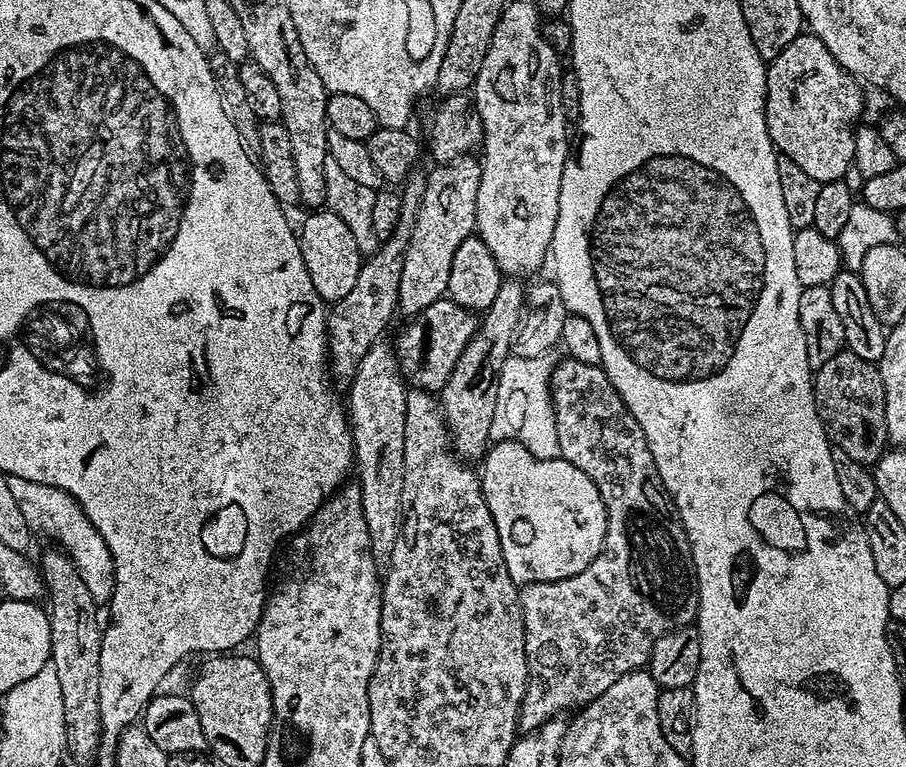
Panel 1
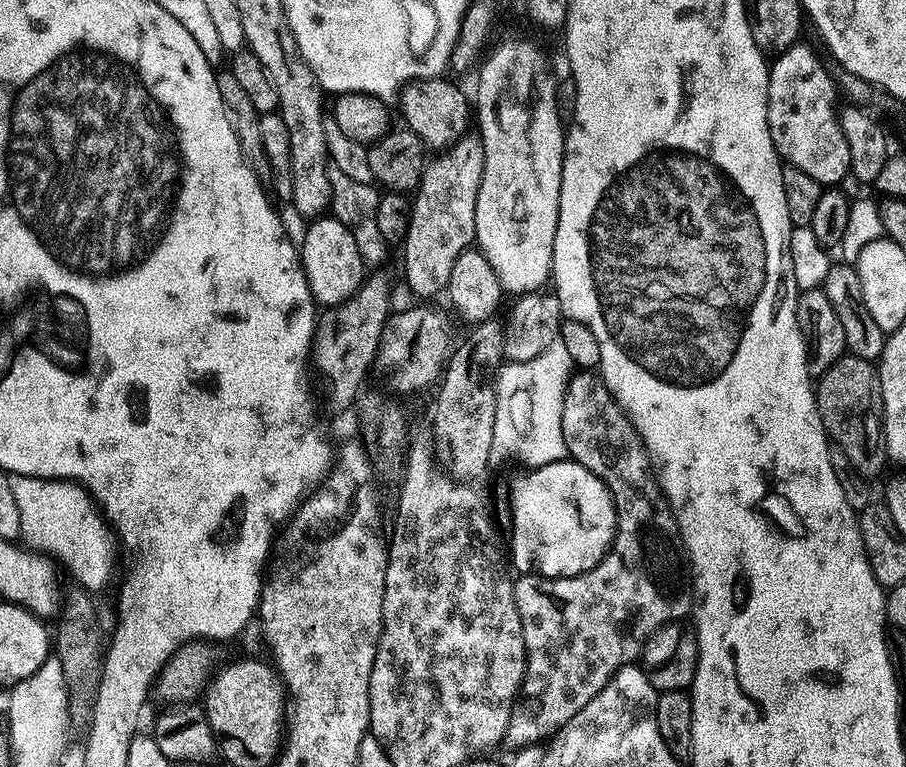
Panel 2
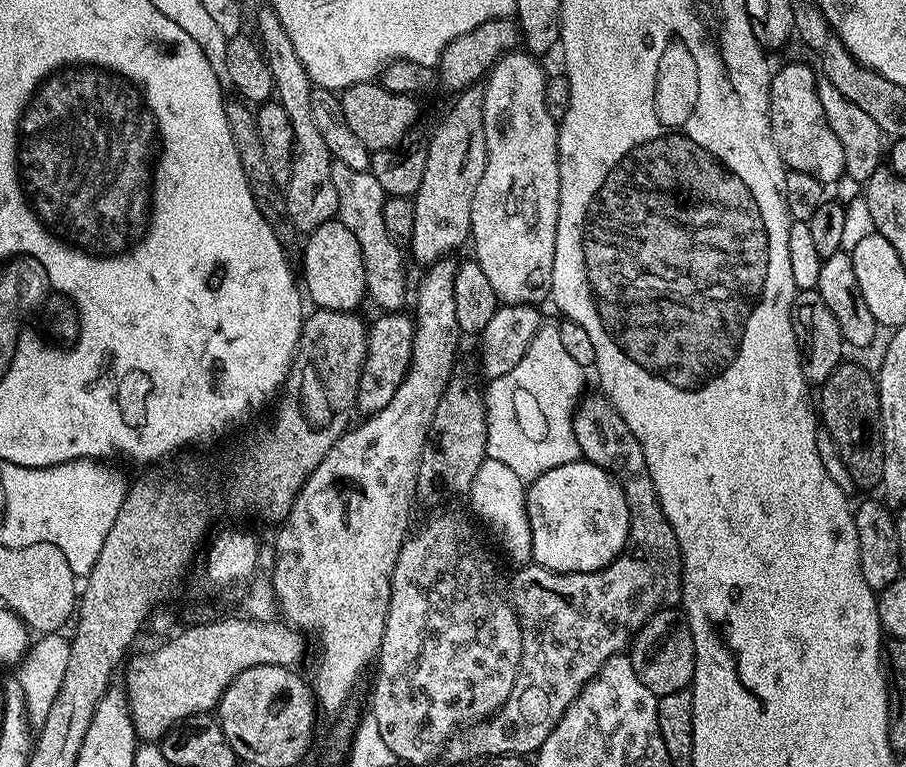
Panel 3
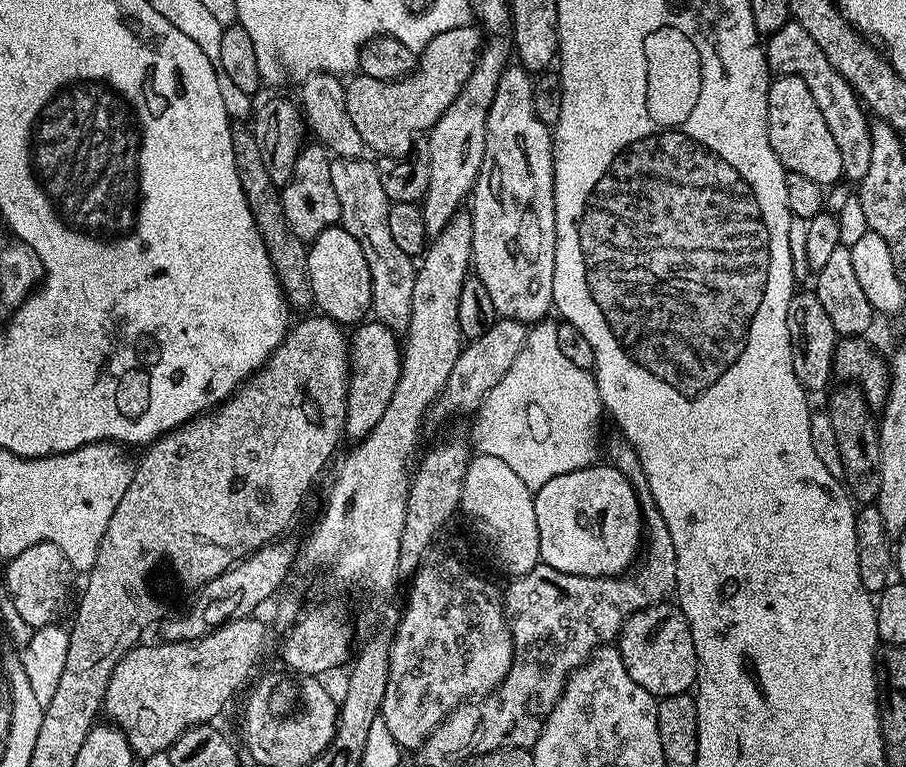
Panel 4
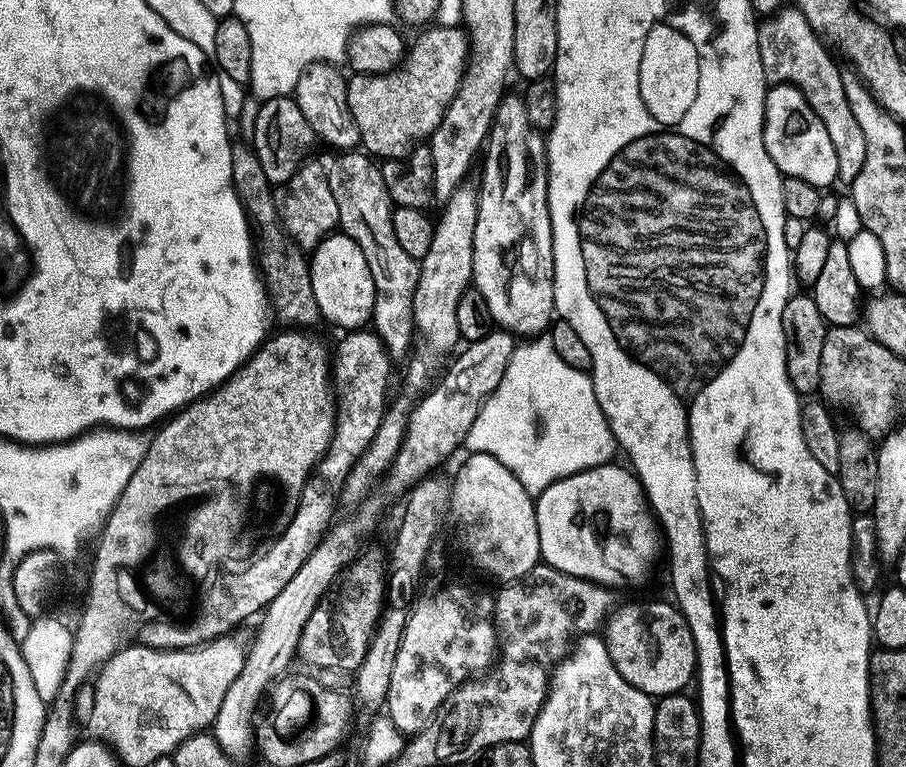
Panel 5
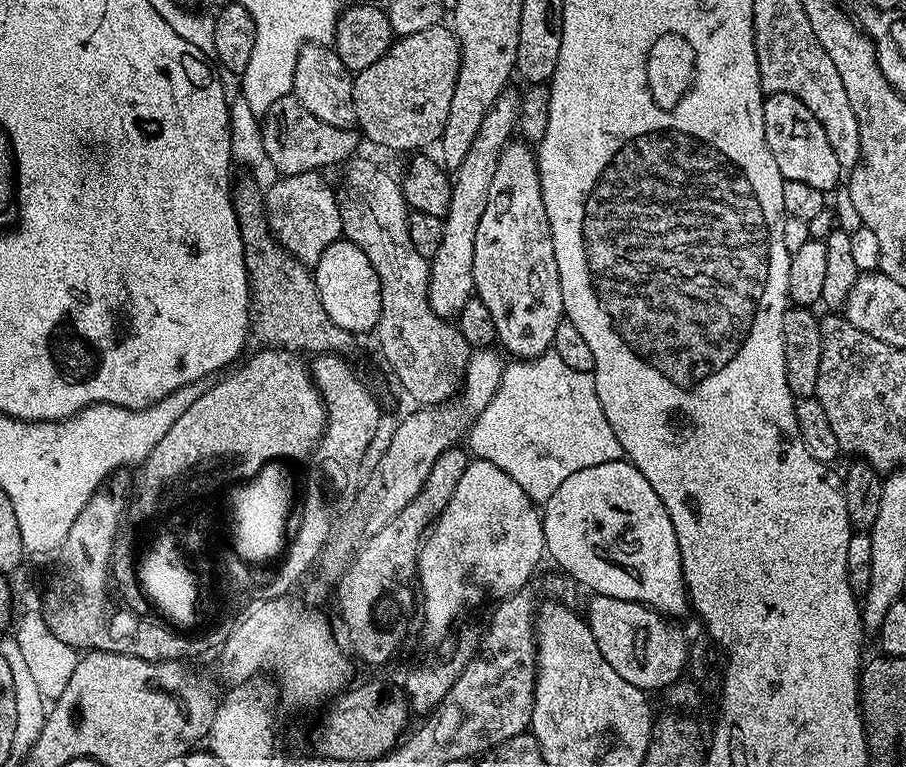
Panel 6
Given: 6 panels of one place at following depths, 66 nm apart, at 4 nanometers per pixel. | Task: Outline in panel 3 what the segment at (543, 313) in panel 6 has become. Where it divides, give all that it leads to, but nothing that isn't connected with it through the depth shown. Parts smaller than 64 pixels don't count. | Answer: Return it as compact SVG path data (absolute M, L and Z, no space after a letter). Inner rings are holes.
M513 50L504 53L492 67L483 81L484 89L484 133L486 134L486 170L482 174L482 182L478 182L478 190L474 194L474 202L470 210L472 223L471 247L476 247L474 258L478 266L482 266L490 286L494 286L494 294L500 304L535 304L540 300L547 301L552 291L552 271L554 270L554 250L556 249L556 227L558 226L558 206L560 205L560 163L558 162L558 121L550 118L550 110L546 110L546 82L548 76L539 59L527 50Z

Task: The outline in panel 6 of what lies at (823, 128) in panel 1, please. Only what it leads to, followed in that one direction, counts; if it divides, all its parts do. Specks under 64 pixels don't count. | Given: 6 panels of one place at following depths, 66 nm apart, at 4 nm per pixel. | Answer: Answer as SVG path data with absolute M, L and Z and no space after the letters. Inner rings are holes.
M774 92L765 95L762 126L766 146L770 146L770 154L774 154L774 162L778 162L778 170L784 180L810 182L810 186L825 190L837 187L836 179L842 176L838 154L834 154L818 118L814 118L814 114L810 114L810 110L806 110L806 106L794 98L794 94Z

